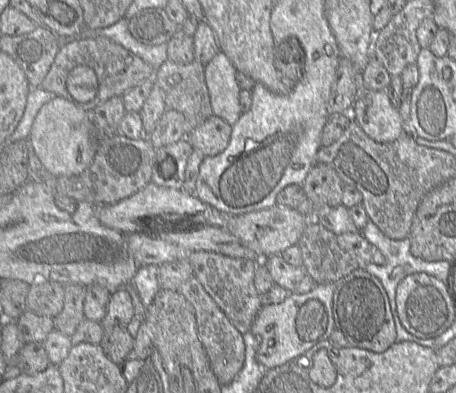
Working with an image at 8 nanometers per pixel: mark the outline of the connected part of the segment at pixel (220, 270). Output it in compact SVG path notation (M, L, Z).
M204 250L191 252L188 256L188 261L193 268L194 276L234 327L241 334L250 331L255 317L262 308L261 297L254 285L258 262L251 259L234 258Z

